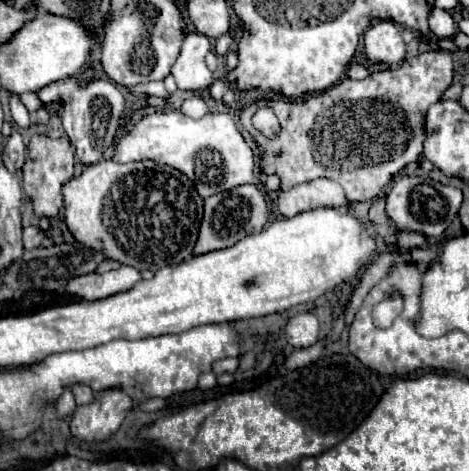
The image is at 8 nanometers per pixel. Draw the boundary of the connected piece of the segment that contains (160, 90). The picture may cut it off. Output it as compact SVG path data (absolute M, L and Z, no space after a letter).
M153 81L147 84L137 84L135 87L129 87L129 91L153 95L161 98L167 98L169 93L164 88L163 81Z

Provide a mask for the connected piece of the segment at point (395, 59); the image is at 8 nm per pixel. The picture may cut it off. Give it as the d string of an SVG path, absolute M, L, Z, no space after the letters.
M391 20L375 22L365 32L365 54L371 62L381 64L401 64L405 58L405 42L401 28Z

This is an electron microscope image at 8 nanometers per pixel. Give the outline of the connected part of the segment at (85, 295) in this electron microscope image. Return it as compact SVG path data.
M121 266L119 270L111 270L105 274L93 272L93 274L77 276L67 284L67 292L83 300L99 300L117 292L125 292L139 280L141 276L135 268Z

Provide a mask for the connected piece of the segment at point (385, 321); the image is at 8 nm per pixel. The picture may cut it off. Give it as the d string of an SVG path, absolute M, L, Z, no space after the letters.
M389 296L373 308L373 320L379 328L389 328L393 320L401 314L403 300L399 296Z

